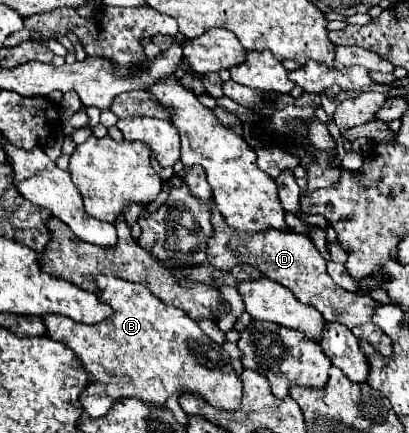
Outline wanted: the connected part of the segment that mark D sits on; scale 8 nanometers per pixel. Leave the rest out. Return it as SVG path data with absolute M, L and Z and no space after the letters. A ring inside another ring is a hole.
M200 166L184 168L184 182L194 198L208 204L210 208L210 222L212 222L212 236L208 240L208 262L220 270L232 270L236 264L248 262L254 268L258 268L264 276L272 278L274 282L290 288L294 296L300 302L306 302L314 306L328 322L338 322L348 326L356 338L368 340L380 354L390 354L392 342L390 338L372 322L372 312L376 308L376 302L366 294L348 292L332 282L332 278L326 272L326 260L322 260L320 252L312 244L312 240L298 232L282 232L282 230L266 230L264 234L240 234L240 230L232 230L224 222L224 216L216 210L212 200L212 190L204 178L204 170Z

